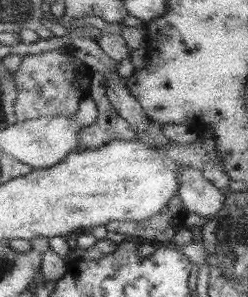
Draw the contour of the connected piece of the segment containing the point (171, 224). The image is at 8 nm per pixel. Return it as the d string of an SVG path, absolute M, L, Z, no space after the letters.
M181 196L173 198L173 202L163 209L161 213L155 214L153 218L144 221L113 221L109 222L106 229L111 232L127 234L127 236L140 236L147 240L157 242L174 242L175 236L179 232L189 216L189 209L185 206Z

